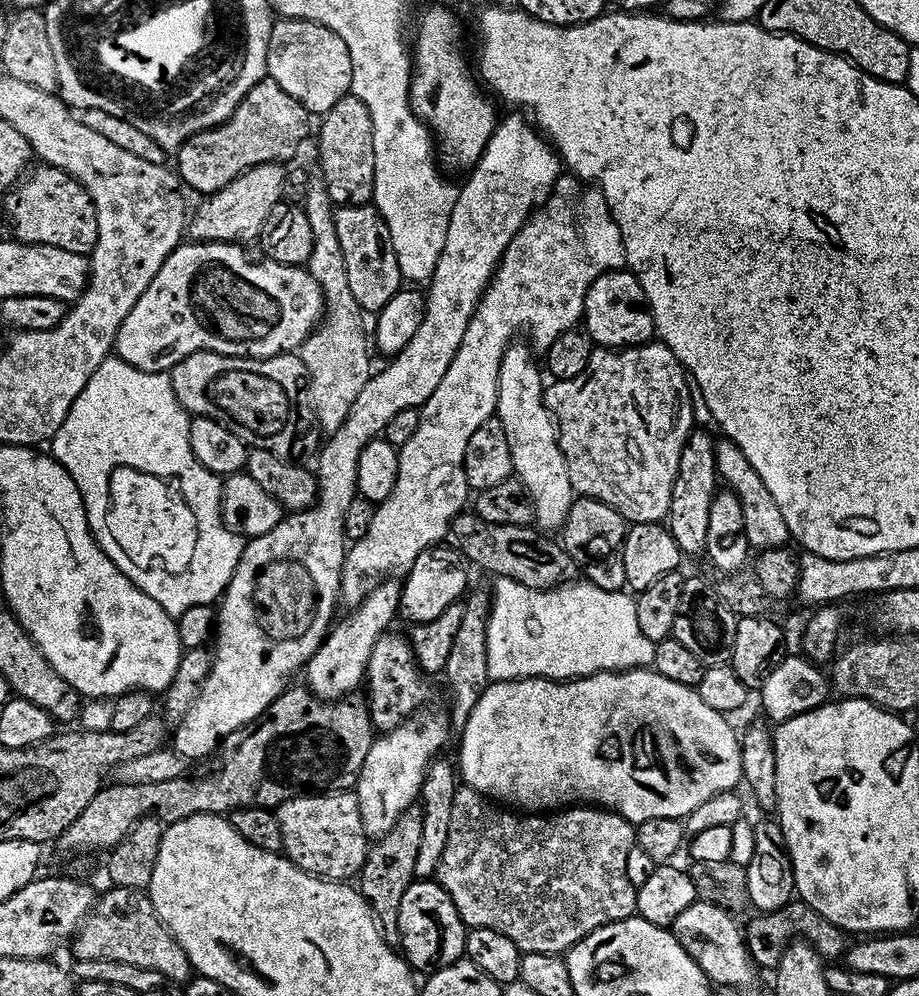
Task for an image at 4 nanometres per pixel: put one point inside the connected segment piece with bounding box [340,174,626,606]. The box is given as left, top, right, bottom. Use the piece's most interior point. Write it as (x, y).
(539, 287)

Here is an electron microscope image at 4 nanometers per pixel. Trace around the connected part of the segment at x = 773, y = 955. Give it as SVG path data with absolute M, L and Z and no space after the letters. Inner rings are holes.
M793 898L789 904L778 910L762 912L753 917L748 925L746 923L743 925L742 931L744 945L748 948L748 955L757 969L775 970L782 954L788 949L788 945L797 938L812 947L821 958L828 962L843 957L850 944L849 937L841 928L834 926L834 922L822 918L818 910L814 910L799 898Z

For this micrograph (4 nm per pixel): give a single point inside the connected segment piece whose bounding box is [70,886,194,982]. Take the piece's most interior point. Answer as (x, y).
(123, 926)

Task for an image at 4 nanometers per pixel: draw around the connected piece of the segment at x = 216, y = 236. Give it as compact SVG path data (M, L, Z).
M259 164L250 170L246 170L234 182L222 186L222 190L211 193L196 208L196 213L191 213L190 219L186 224L186 232L193 241L208 244L209 242L218 242L219 244L230 244L233 242L245 242L244 240L255 241L260 235L262 226L269 216L270 210L281 203L283 176L286 168L284 164Z

